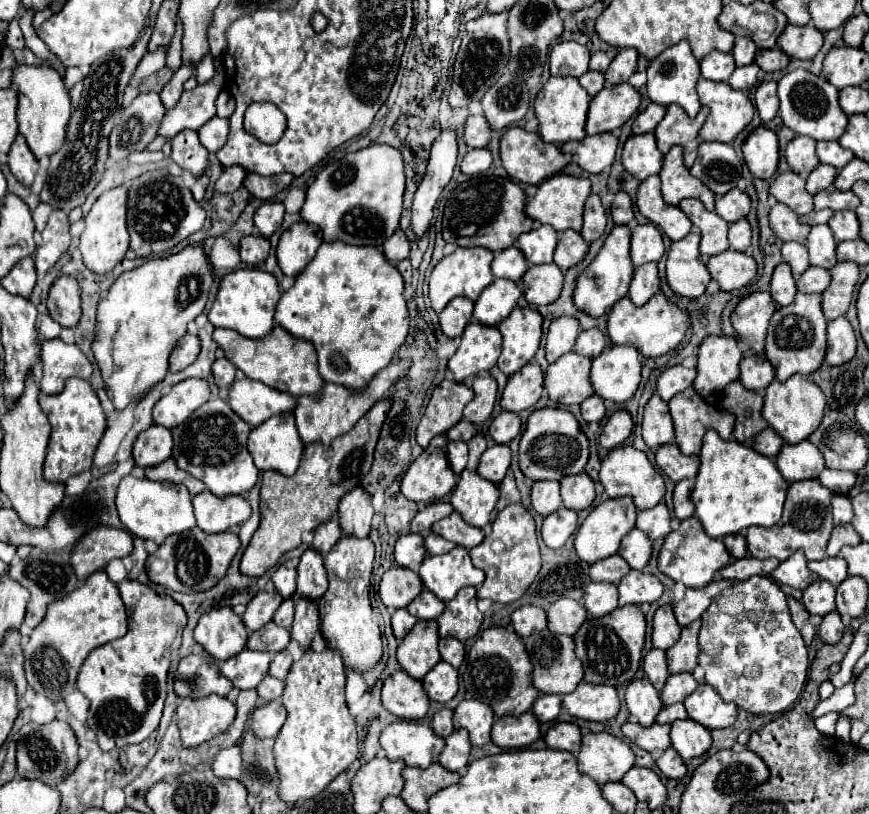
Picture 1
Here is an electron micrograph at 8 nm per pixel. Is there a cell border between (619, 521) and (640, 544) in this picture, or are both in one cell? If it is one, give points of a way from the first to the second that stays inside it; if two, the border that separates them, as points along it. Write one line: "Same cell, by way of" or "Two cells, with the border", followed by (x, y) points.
Two cells, with the border (618, 553), (622, 539), (635, 527)

